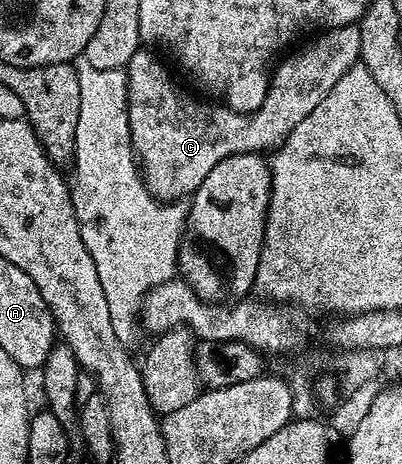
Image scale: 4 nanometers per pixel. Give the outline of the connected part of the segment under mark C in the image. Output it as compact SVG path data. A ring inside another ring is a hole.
M360 24L327 29L313 39L313 45L299 50L298 53L290 52L274 68L263 103L250 113L240 113L227 105L214 103L212 100L200 101L199 98L192 97L187 90L180 89L173 82L168 67L156 57L158 56L156 52L148 48L142 47L135 55L131 55L127 66L131 143L141 177L145 180L150 195L166 203L177 203L182 199L192 198L194 191L203 183L203 179L207 179L207 175L219 163L223 163L223 159L240 153L264 154L283 144L287 135L291 135L291 131L295 131L295 127L299 127L299 123L303 123L303 119L307 119L307 115L311 115L311 111L315 111L315 107L319 107L319 103L327 99L327 91L331 91L331 87L335 87L339 79L343 79L343 75L350 67L358 64L361 56Z

